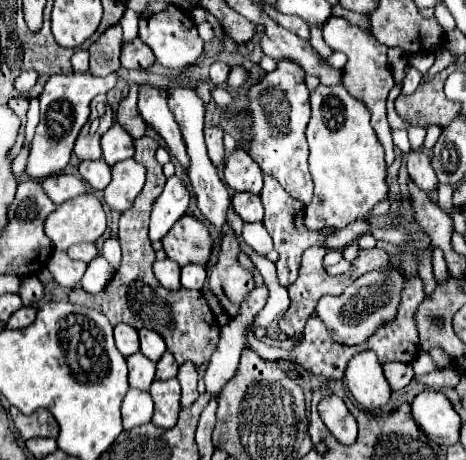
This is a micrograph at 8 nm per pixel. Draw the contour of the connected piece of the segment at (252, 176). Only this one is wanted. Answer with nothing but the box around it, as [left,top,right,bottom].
[224,149,262,195]

